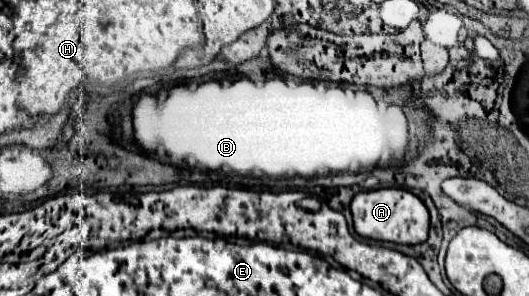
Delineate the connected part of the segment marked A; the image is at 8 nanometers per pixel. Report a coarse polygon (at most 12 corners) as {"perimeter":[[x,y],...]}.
{"perimeter":[[403,188],[351,200],[361,238],[415,246],[429,236],[429,212]]}

